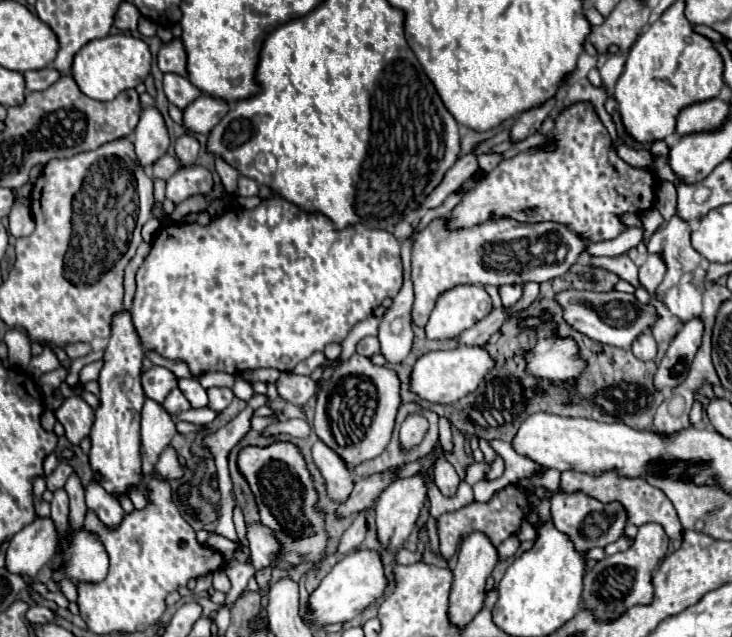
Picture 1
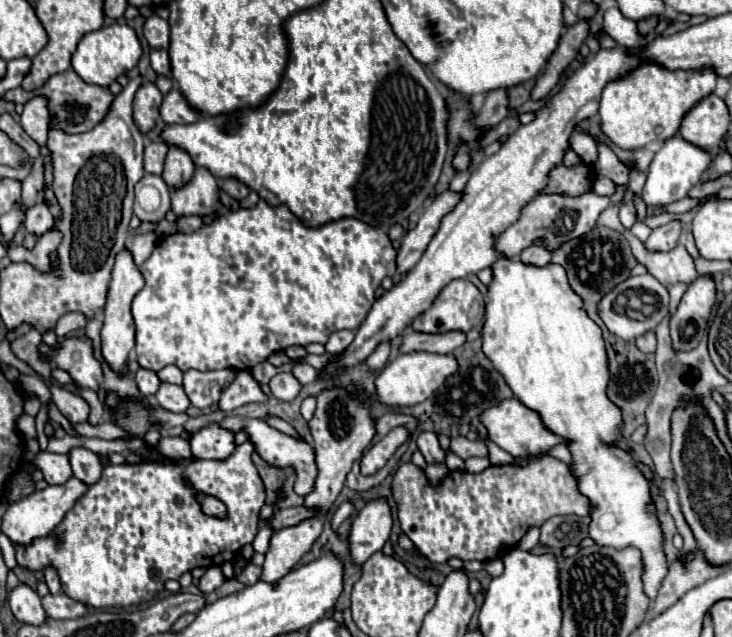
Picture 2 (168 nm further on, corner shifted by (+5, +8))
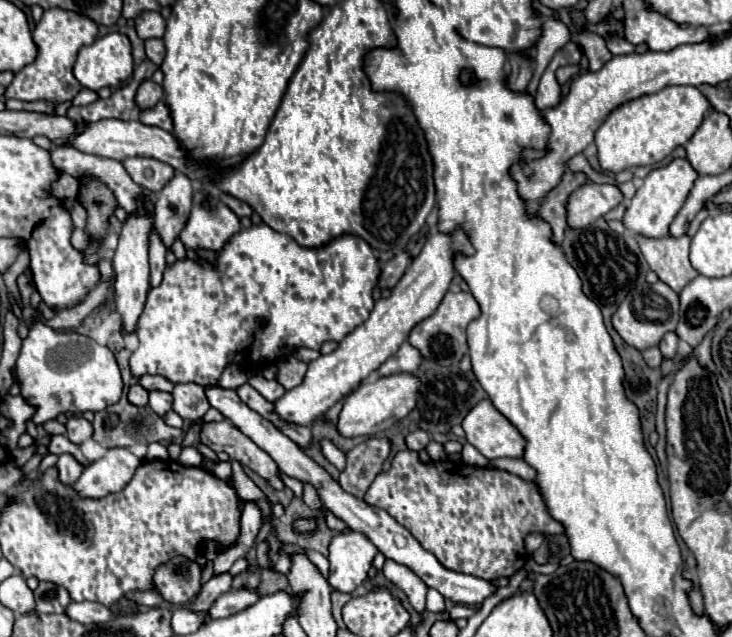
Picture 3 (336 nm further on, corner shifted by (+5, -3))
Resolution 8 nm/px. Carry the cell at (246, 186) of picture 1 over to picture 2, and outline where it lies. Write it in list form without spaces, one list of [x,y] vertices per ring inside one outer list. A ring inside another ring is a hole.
[[[223,179],[223,181],[221,181],[221,189],[223,189],[227,195],[231,195],[233,199],[237,199],[237,201],[241,201],[241,199],[245,199],[245,197],[249,195],[249,187],[243,185],[243,183],[237,181],[237,179]]]

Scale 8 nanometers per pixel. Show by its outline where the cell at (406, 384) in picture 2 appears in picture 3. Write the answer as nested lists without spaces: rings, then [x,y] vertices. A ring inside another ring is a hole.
[[[401,372],[391,376],[379,376],[377,380],[365,380],[359,384],[359,388],[347,396],[343,410],[339,414],[337,428],[343,436],[373,436],[377,432],[383,432],[391,428],[395,422],[405,418],[411,410],[417,406],[421,380],[415,374]]]

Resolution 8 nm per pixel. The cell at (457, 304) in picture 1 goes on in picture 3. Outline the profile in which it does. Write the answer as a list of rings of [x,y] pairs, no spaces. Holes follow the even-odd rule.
[[[447,292],[443,302],[439,304],[439,308],[435,310],[433,316],[425,318],[423,322],[419,322],[411,334],[409,334],[409,342],[427,358],[433,360],[441,366],[455,366],[459,364],[459,360],[463,358],[463,354],[467,354],[467,324],[477,320],[481,314],[481,308],[477,304],[477,300],[469,294],[469,292]]]

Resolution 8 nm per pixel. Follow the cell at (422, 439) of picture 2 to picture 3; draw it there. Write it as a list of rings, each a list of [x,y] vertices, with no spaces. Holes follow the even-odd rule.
[[[415,430],[415,432],[411,432],[411,434],[407,436],[407,446],[409,446],[409,450],[413,450],[413,452],[425,450],[429,442],[431,442],[431,440],[429,440],[429,434],[423,432],[423,430]]]

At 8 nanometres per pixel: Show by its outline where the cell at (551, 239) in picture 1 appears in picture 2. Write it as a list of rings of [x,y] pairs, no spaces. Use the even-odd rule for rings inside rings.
[[[593,189],[589,193],[583,193],[581,197],[569,197],[569,195],[559,195],[559,193],[541,193],[537,195],[521,213],[519,221],[515,225],[511,225],[505,233],[501,233],[497,237],[495,249],[499,255],[505,257],[517,257],[525,247],[529,247],[537,237],[543,237],[547,247],[553,251],[557,249],[561,243],[573,239],[573,237],[581,237],[585,233],[589,233],[589,229],[595,227],[599,215],[603,209],[607,209],[607,205],[611,203],[609,197],[605,195],[597,195]]]

